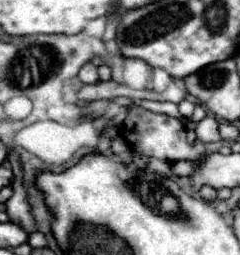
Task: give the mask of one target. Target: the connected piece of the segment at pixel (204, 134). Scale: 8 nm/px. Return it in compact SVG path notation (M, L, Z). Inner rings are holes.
M204 117L198 127L196 127L196 135L202 143L212 143L212 141L220 141L220 131L218 131L218 121L214 117Z

